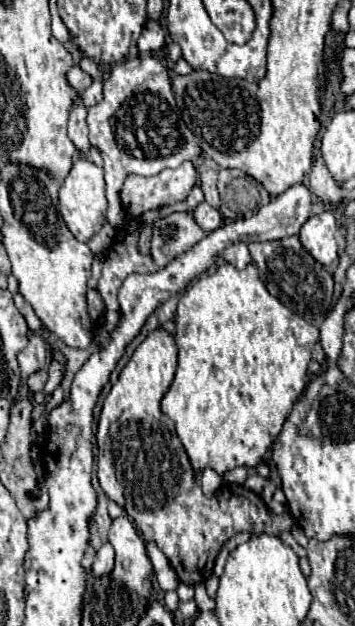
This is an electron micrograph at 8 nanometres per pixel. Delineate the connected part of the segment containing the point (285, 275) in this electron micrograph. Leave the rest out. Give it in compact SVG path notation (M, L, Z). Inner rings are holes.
M298 235L284 237L278 241L266 243L250 243L248 245L254 263L258 265L260 279L264 281L266 289L278 297L288 309L296 311L296 315L306 317L310 323L320 325L328 311L332 309L332 275L302 247ZM304 251L304 257L302 257Z

